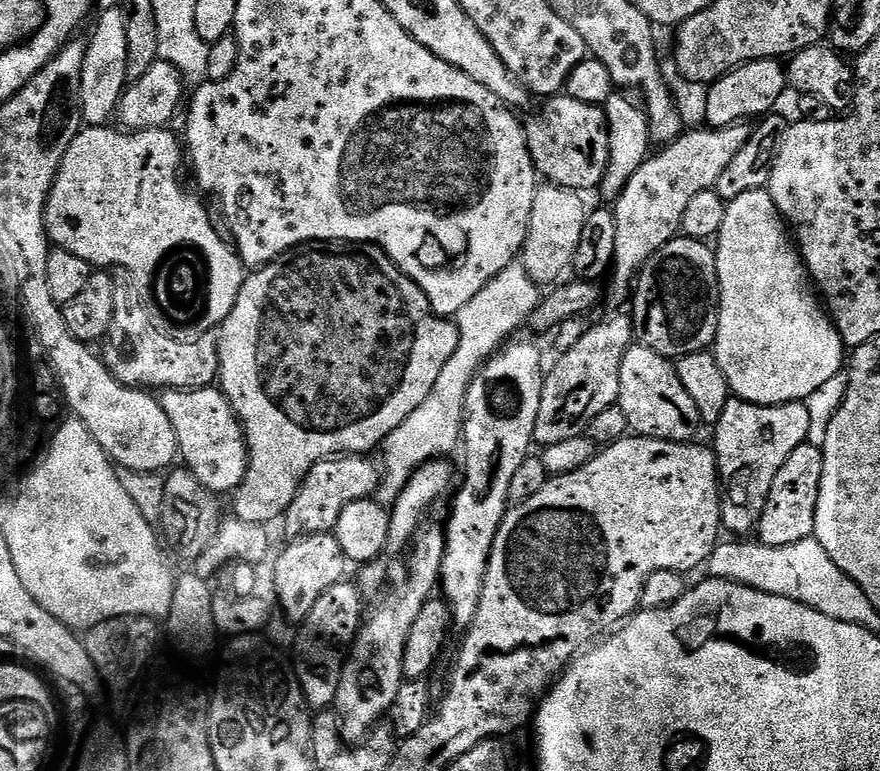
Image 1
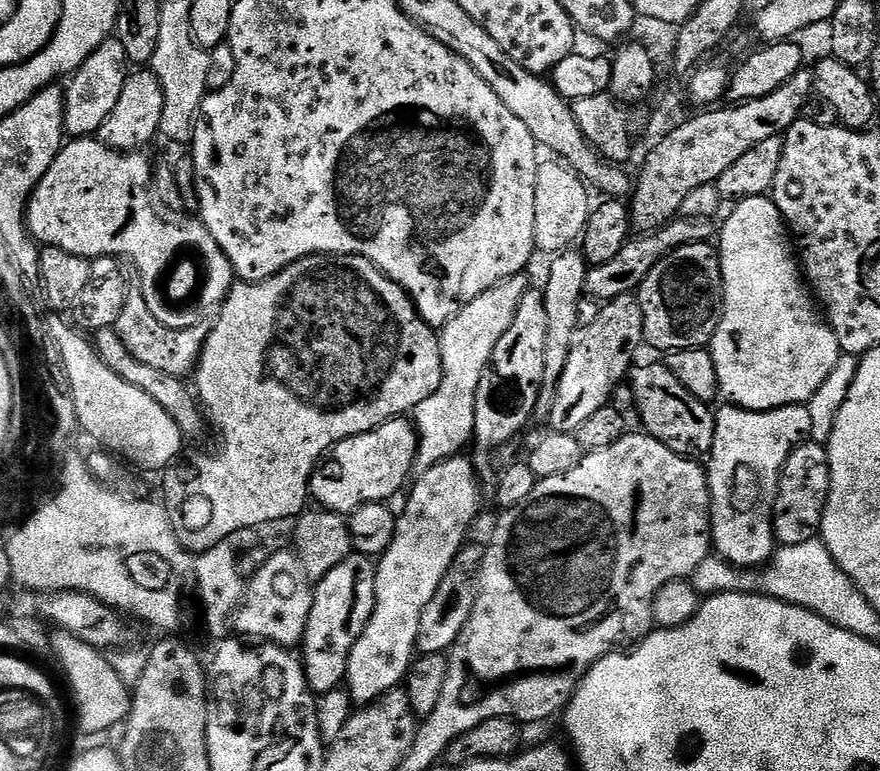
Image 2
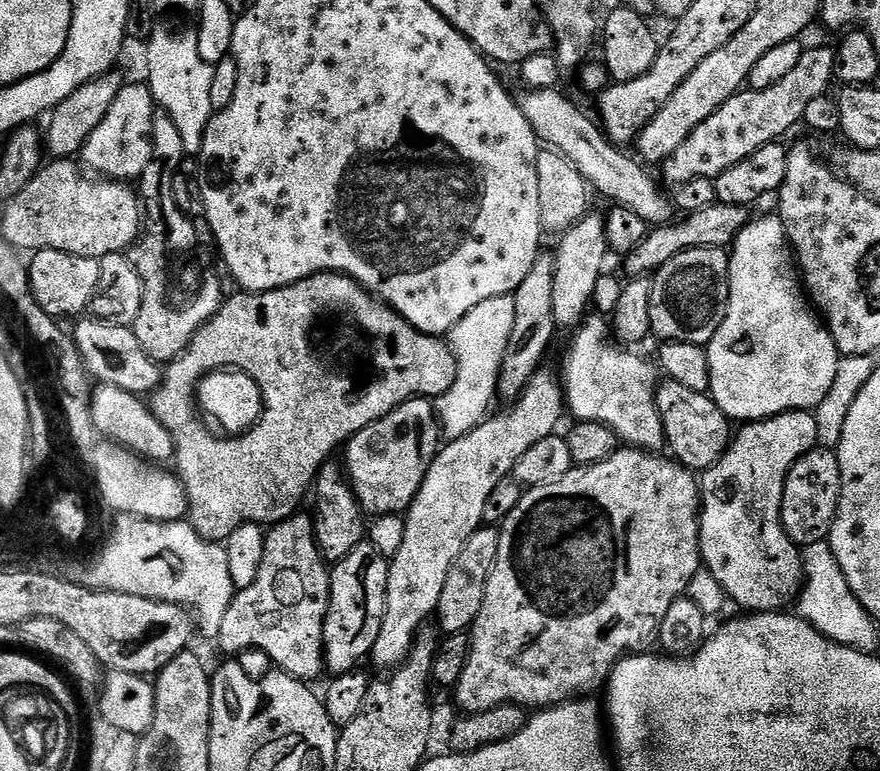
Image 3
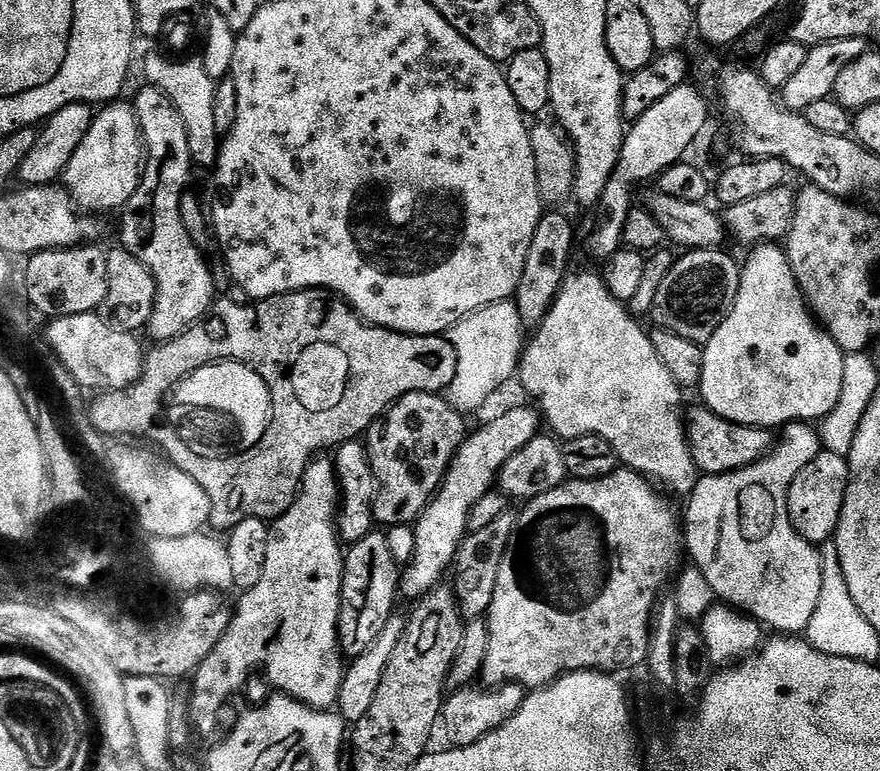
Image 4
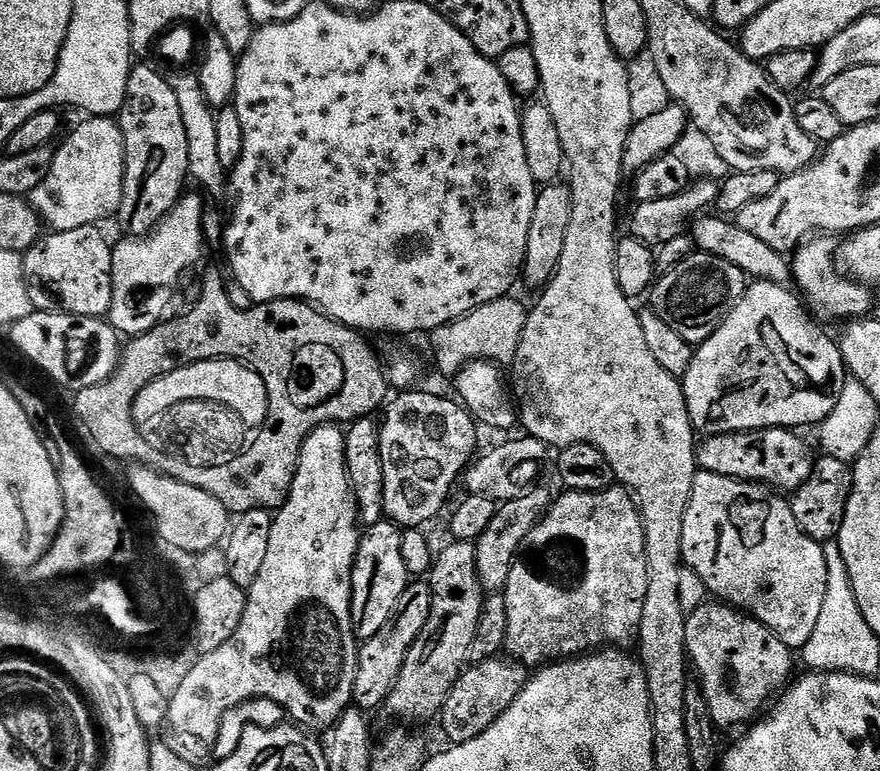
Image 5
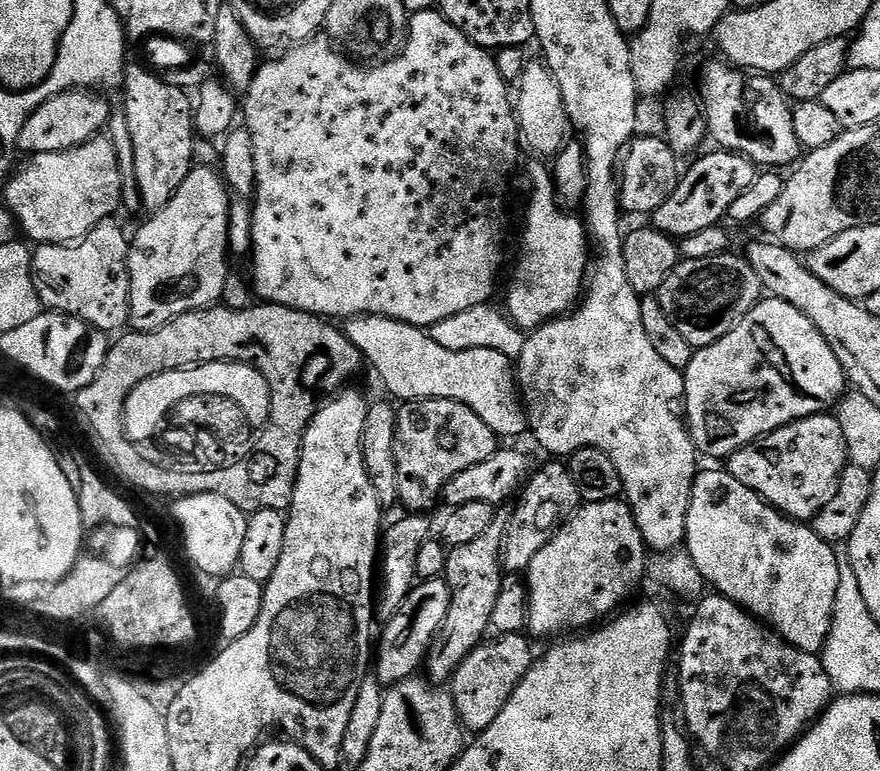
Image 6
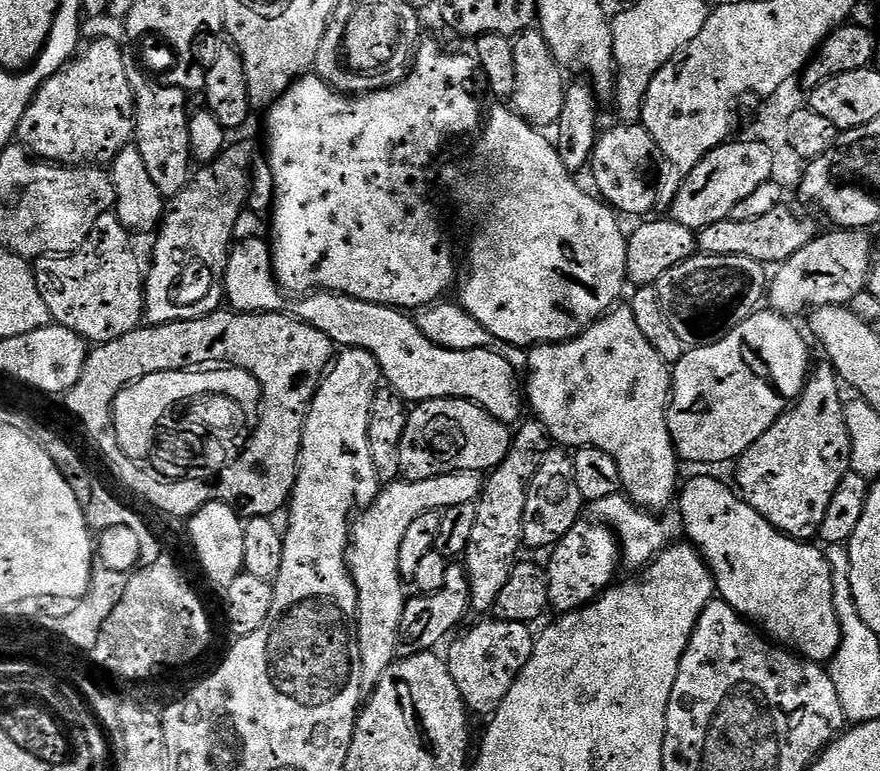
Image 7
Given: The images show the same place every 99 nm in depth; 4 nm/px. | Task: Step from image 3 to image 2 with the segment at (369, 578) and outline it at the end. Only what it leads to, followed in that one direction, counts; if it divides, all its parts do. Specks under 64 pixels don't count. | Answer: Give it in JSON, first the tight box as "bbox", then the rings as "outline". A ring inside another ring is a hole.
{"bbox":[302,554,376,693],"outline":[[[359,554],[346,557],[330,570],[330,574],[315,581],[310,618],[302,641],[304,677],[313,693],[329,692],[345,683],[350,650],[354,650],[354,642],[362,638],[362,630],[366,630],[370,614],[374,614],[375,581],[376,560]]]}

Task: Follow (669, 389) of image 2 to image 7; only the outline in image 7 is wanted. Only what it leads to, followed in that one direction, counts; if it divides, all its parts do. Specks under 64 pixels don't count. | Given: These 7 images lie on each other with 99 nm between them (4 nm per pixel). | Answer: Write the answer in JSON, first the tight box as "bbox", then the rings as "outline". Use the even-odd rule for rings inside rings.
{"bbox":[734,362,852,542],"outline":[[[821,362],[817,368],[815,365],[810,372],[811,379],[804,385],[804,392],[799,400],[780,415],[770,426],[770,430],[766,430],[762,438],[755,440],[734,464],[735,487],[742,493],[748,505],[758,510],[758,514],[762,514],[762,518],[766,518],[766,522],[770,522],[779,532],[805,542],[815,541],[819,537],[822,520],[826,518],[826,510],[830,507],[830,498],[834,498],[838,482],[842,482],[852,466],[850,434],[846,430],[844,417],[845,401],[840,400],[842,384],[833,372],[832,365],[827,362]]]}

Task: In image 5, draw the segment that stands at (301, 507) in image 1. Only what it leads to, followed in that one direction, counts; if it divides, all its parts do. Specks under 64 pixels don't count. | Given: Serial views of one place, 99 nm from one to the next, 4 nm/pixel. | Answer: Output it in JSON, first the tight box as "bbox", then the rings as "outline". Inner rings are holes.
{"bbox":[380,391,478,530],"outline":[[[401,391],[400,397],[387,405],[388,413],[386,408],[380,424],[384,516],[404,530],[428,526],[424,524],[443,510],[452,483],[463,477],[477,455],[478,424],[465,405],[432,392],[416,391]]]}

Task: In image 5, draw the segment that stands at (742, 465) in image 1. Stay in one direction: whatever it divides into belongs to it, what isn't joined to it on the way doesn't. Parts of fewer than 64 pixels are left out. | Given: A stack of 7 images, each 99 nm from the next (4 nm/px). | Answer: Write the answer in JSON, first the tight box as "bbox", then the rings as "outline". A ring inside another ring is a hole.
{"bbox":[682,471,826,650],"outline":[[[697,471],[696,481],[690,494],[690,502],[686,506],[686,518],[682,522],[682,560],[687,567],[692,568],[706,582],[709,593],[717,601],[730,604],[733,608],[753,616],[762,622],[776,635],[783,644],[793,650],[803,650],[806,642],[810,642],[810,634],[814,634],[814,626],[818,626],[818,617],[822,615],[822,602],[826,602],[826,554],[824,544],[807,536],[798,526],[794,518],[791,503],[779,491],[766,484],[753,484],[751,480],[735,480],[729,476],[719,476],[713,472]]]}

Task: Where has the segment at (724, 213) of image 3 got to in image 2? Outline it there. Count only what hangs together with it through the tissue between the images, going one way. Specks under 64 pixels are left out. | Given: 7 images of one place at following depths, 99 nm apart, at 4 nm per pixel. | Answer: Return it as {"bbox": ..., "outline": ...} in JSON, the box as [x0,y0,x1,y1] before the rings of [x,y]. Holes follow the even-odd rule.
{"bbox":[585,218,718,302],"outline":[[[677,218],[659,228],[657,232],[637,235],[629,239],[622,250],[618,250],[618,258],[610,258],[610,262],[591,265],[586,274],[585,293],[593,300],[607,302],[619,296],[633,295],[639,289],[640,283],[674,250],[678,250],[687,244],[703,244],[711,241],[717,235],[718,228],[712,220],[685,220]],[[712,236],[712,237],[711,237]],[[637,239],[637,240],[636,240]]]}

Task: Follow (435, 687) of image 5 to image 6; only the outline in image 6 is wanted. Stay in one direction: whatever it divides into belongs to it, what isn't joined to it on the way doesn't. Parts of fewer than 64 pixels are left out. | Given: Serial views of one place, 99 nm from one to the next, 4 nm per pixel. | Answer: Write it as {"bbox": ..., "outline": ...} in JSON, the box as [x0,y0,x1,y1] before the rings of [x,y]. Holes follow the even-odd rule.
{"bbox":[426,522,504,681],"outline":[[[494,522],[484,534],[474,538],[474,542],[466,542],[466,546],[449,551],[442,579],[448,584],[450,610],[446,610],[446,618],[428,647],[426,676],[429,681],[447,681],[456,667],[488,636],[490,610],[494,610],[502,579],[500,547],[503,537],[504,524]]]}

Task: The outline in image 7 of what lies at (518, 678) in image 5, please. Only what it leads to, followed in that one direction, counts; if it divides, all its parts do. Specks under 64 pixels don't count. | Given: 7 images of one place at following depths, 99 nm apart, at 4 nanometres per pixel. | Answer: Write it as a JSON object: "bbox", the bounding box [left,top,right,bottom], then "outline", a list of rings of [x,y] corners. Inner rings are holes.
{"bbox":[446,619,536,718],"outline":[[[488,619],[485,624],[474,625],[469,632],[461,631],[461,636],[452,645],[449,643],[446,651],[450,676],[454,678],[454,686],[458,686],[458,694],[462,694],[464,707],[483,718],[491,717],[506,694],[510,694],[510,686],[514,686],[518,674],[522,674],[526,662],[530,662],[536,645],[529,625]]]}

